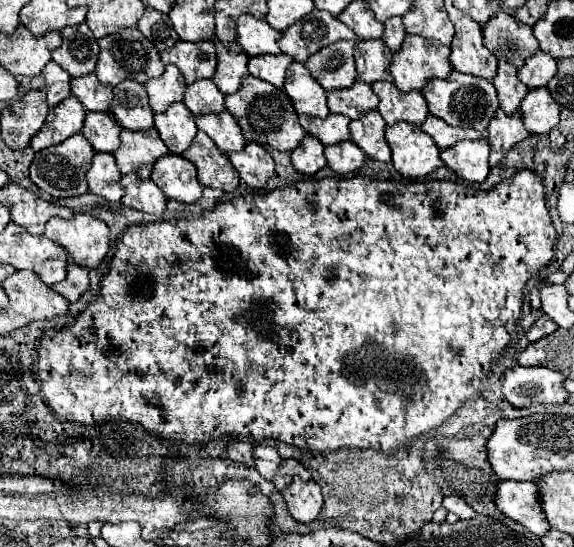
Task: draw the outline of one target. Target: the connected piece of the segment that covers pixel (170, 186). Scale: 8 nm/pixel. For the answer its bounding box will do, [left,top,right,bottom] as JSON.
[150,154,202,204]

